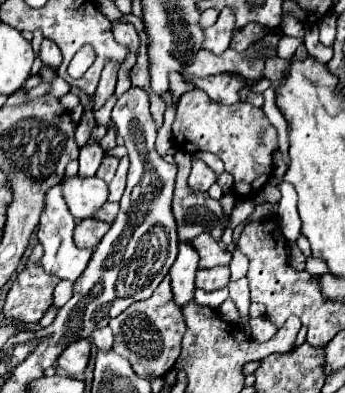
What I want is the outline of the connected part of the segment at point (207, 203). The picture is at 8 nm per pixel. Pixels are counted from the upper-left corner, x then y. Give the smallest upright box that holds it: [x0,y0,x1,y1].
[172,181,230,241]

